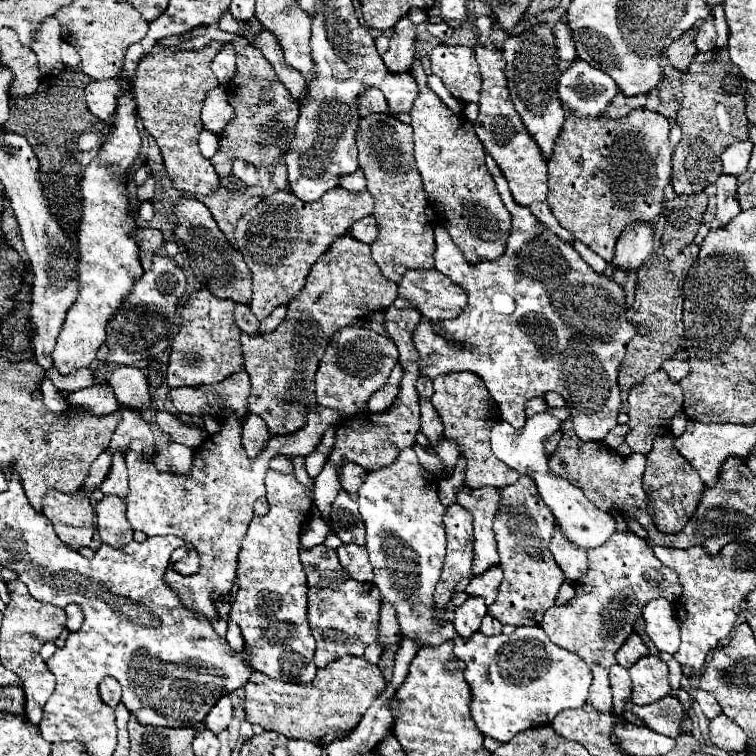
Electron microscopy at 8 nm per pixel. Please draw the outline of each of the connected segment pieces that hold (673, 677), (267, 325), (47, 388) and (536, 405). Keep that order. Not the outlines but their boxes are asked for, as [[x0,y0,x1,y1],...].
[[660,653,682,693],[260,305,286,333],[40,379,69,415],[526,397,548,417]]

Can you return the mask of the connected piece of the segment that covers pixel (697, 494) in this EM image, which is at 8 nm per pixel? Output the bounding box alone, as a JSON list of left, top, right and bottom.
[642,435,704,533]

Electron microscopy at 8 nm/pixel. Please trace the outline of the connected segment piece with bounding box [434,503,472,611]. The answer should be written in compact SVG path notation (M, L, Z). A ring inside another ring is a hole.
M454 503L444 513L444 527L448 551L440 581L436 583L434 591L436 611L444 611L448 607L458 581L468 577L472 565L472 515L458 503Z

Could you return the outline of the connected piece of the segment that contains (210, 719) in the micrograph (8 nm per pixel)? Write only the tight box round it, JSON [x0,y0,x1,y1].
[204,695,232,735]

